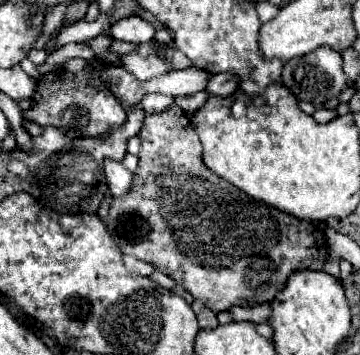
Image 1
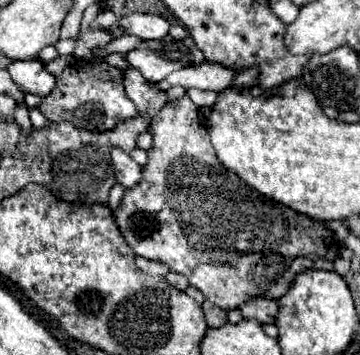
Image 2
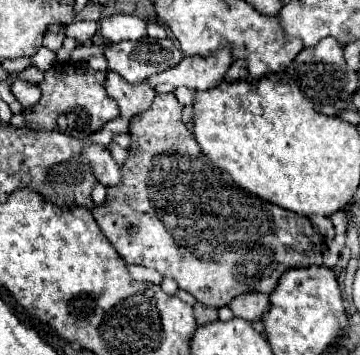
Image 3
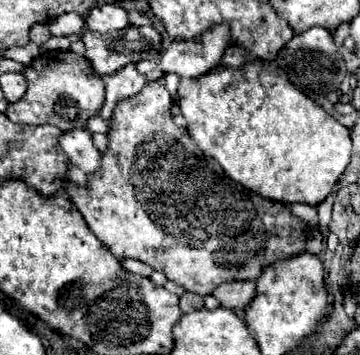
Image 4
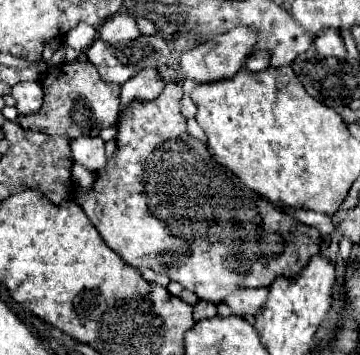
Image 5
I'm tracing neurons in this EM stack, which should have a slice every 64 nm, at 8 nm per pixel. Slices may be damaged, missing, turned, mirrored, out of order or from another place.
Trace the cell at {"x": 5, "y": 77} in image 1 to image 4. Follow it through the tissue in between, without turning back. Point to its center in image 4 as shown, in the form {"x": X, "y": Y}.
{"x": 14, "y": 86}

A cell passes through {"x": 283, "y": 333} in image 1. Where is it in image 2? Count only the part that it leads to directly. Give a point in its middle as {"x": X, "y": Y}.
{"x": 317, "y": 321}

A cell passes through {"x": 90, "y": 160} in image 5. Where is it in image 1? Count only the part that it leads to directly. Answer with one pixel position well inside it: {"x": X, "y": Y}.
{"x": 118, "y": 177}

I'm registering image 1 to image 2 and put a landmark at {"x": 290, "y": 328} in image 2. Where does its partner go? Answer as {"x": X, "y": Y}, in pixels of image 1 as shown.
{"x": 281, "y": 326}

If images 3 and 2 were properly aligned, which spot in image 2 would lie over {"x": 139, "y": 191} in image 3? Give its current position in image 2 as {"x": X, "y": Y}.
{"x": 152, "y": 188}

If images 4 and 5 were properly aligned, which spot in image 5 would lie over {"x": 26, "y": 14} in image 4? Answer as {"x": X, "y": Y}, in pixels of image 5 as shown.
{"x": 40, "y": 24}

